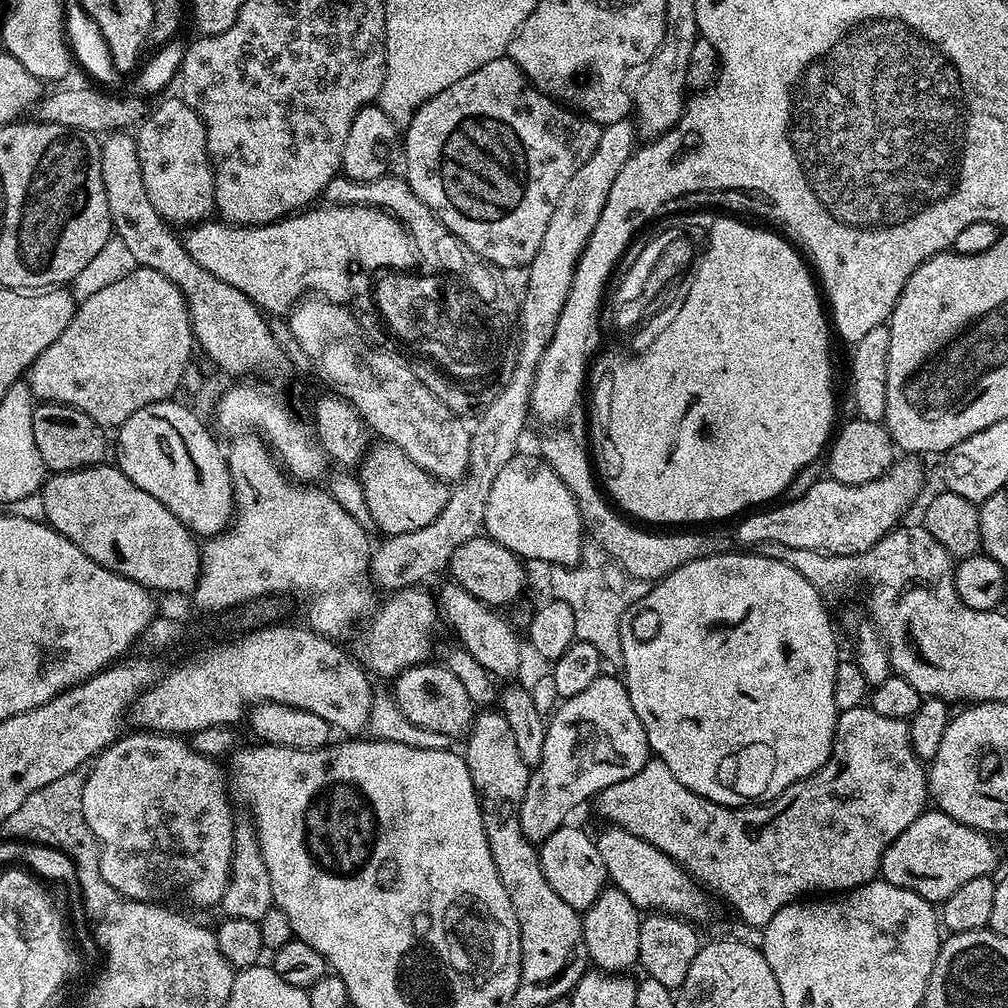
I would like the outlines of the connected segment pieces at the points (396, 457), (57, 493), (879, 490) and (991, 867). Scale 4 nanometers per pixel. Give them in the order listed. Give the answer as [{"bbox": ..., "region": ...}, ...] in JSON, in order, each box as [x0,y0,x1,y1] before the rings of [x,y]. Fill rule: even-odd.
[{"bbox":[358,442,449,536],"region":[[[376,442],[372,448],[372,457],[369,458],[368,465],[362,470],[359,469],[358,475],[362,494],[366,496],[366,506],[370,510],[370,518],[377,529],[381,528],[384,536],[406,534],[410,530],[418,530],[434,522],[434,518],[442,514],[442,506],[446,506],[448,501],[449,485],[439,480],[438,477],[430,475],[426,470],[422,470],[418,462],[411,460],[401,448],[391,442]]]},{"bbox":[39,462,201,594],"region":[[[105,462],[95,464],[92,468],[58,472],[45,479],[39,495],[44,503],[44,520],[48,527],[70,538],[70,542],[74,542],[74,546],[78,546],[82,554],[94,558],[98,566],[114,570],[114,574],[122,574],[156,594],[159,592],[188,594],[196,587],[200,577],[201,549],[197,537],[181,520],[174,518],[174,514],[170,514],[170,510],[166,510],[166,506],[158,502],[158,498],[146,494],[142,486],[134,486],[134,482],[130,482],[130,478],[126,478],[126,474],[122,474],[120,468]]]},{"bbox":[736,463,920,556],"region":[[[893,463],[874,482],[861,484],[843,484],[831,478],[821,478],[800,497],[780,502],[785,504],[749,511],[736,528],[736,540],[740,543],[737,545],[781,544],[827,552],[829,556],[857,556],[859,552],[870,550],[870,546],[901,523],[900,515],[911,506],[919,492],[920,468],[916,464]]]},{"bbox":[879,810,1000,906],"region":[[[925,810],[914,822],[910,822],[910,826],[906,826],[906,830],[902,830],[902,834],[898,834],[898,838],[894,838],[894,842],[890,842],[890,846],[886,846],[880,859],[879,875],[894,886],[914,890],[914,894],[926,898],[933,906],[940,906],[946,898],[950,898],[950,894],[954,894],[954,890],[958,890],[958,886],[970,882],[970,878],[995,873],[995,868],[1000,864],[1000,852],[992,840],[995,839],[989,833],[966,826],[942,811]]]}]

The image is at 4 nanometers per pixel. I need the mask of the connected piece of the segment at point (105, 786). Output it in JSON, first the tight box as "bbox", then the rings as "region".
{"bbox":[82,730,234,908],"region":[[[132,730],[132,733],[121,735],[109,748],[104,749],[95,760],[91,761],[84,777],[82,786],[82,814],[86,825],[90,826],[100,842],[101,870],[106,882],[113,887],[121,897],[130,900],[146,900],[149,902],[168,902],[175,894],[176,888],[192,904],[200,908],[219,905],[222,894],[226,894],[226,886],[232,869],[232,830],[234,815],[230,799],[230,784],[226,772],[219,768],[217,761],[211,756],[203,756],[188,745],[187,739],[166,732],[150,732],[147,730]]]}

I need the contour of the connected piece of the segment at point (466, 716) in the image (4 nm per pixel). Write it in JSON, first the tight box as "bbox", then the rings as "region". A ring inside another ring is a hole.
{"bbox":[390,662,474,738],"region":[[[425,662],[413,664],[411,668],[402,670],[394,677],[390,695],[395,700],[399,710],[416,726],[426,730],[438,731],[451,738],[463,737],[471,728],[474,719],[474,705],[470,694],[466,694],[466,686],[450,674],[443,663]]]}

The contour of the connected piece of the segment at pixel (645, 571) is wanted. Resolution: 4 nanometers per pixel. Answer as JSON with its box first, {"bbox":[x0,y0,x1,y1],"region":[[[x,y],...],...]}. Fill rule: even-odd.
{"bbox":[538,432,722,582],"region":[[[558,432],[546,437],[538,450],[574,495],[587,537],[623,568],[625,577],[655,582],[686,562],[721,551],[722,545],[714,537],[696,532],[700,530],[649,530],[625,518],[607,500],[598,485],[589,451],[570,433]]]}

